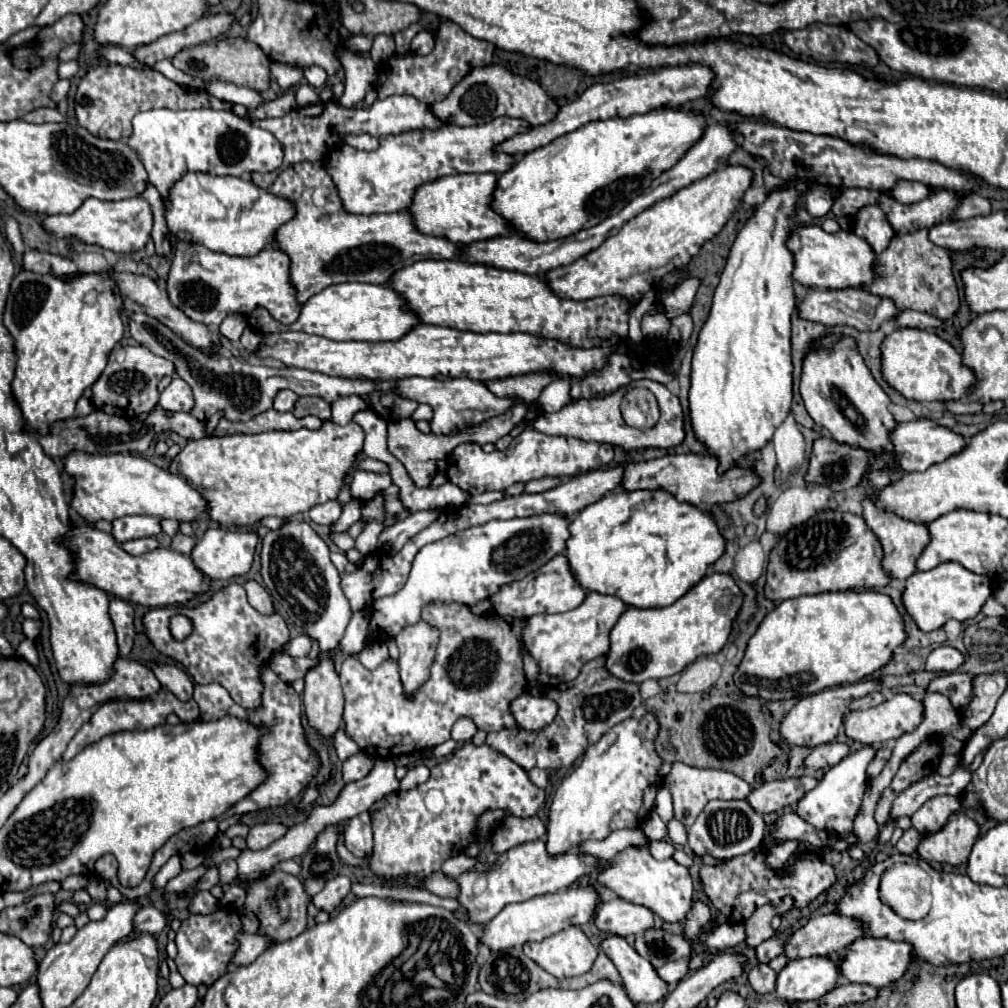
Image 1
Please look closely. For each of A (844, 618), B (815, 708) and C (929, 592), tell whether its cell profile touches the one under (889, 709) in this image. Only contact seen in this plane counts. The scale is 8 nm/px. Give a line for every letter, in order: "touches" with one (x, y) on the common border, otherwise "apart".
A: apart
B: touches (843, 717)
C: apart

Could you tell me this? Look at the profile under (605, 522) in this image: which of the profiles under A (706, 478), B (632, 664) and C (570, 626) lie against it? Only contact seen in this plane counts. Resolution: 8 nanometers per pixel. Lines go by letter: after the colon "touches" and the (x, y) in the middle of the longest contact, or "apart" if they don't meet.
A: touches (667, 492)
B: touches (672, 602)
C: touches (609, 594)

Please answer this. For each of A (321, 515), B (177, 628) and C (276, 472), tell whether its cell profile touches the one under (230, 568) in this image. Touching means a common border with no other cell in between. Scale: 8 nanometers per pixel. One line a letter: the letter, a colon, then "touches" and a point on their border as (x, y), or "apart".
A: apart
B: apart
C: touches (237, 528)

